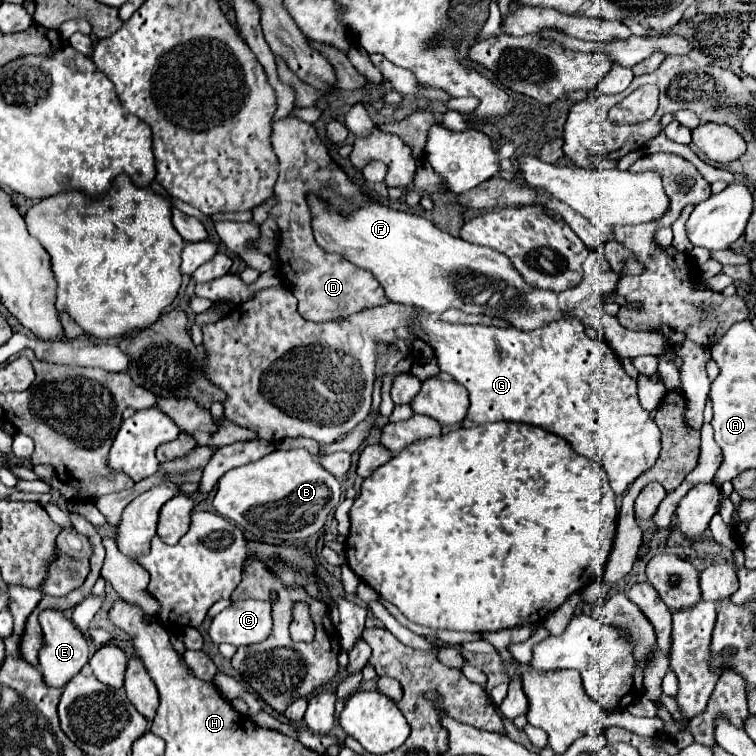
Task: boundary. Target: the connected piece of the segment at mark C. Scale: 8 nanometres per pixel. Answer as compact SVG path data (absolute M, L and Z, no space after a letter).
M237 600L217 614L209 628L215 646L227 642L233 646L249 646L261 642L271 632L271 604L261 600Z

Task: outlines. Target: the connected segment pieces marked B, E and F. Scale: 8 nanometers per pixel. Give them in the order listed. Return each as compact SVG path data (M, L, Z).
M275 450L257 462L233 468L225 472L217 482L217 494L213 500L215 510L235 522L251 540L277 538L287 542L305 542L317 534L331 510L341 502L341 488L335 476L331 476L307 450Z
M45 610L39 616L39 622L43 628L43 646L39 650L39 670L43 674L43 682L49 688L63 688L89 662L87 640L59 610Z
M309 196L309 204L317 244L323 250L341 254L355 266L369 270L385 288L391 302L415 304L435 316L449 308L457 308L467 314L507 318L513 328L523 332L543 328L563 318L575 318L575 306L579 302L575 288L565 292L531 288L525 284L513 262L501 252L451 236L419 214L373 204L363 206L345 218L329 212L327 204L317 196Z

